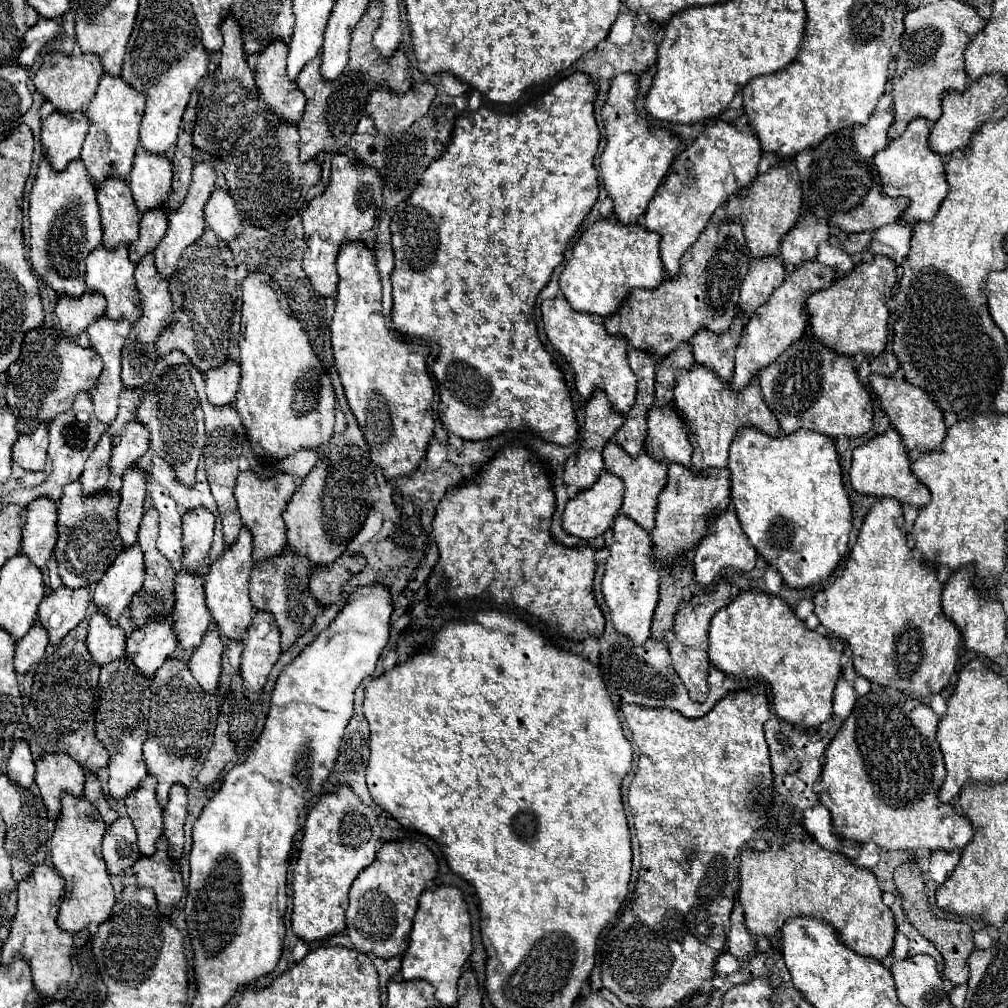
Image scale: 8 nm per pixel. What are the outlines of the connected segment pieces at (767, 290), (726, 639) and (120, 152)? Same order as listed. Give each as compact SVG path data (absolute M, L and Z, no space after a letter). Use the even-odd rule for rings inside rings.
M778 256L776 260L752 260L750 270L742 282L738 302L744 322L752 318L752 312L766 304L768 296L784 282L784 278L786 278L784 264L780 264Z
M756 590L740 592L736 600L732 600L726 608L716 612L710 624L708 660L714 668L722 670L726 676L766 678L772 686L774 712L780 720L812 730L832 718L832 694L840 678L840 652L830 644L826 636L808 630L806 624L798 616L794 616L792 608L778 596L768 596Z
M102 76L96 96L92 98L86 114L88 114L90 130L84 140L80 160L88 170L88 178L96 188L100 188L108 176L126 180L132 172L132 164L138 148L138 128L144 114L144 96L132 92L132 88L128 88L128 84L124 84L124 80L120 78Z

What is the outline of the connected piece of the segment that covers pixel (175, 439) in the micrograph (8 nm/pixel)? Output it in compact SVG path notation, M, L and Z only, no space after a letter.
M184 366L170 368L166 374L162 374L154 392L142 398L142 404L138 406L138 422L148 428L150 446L160 458L164 458L172 466L172 470L176 472L176 480L184 486L194 486L198 458L206 446L206 432L204 412L200 408L190 374Z

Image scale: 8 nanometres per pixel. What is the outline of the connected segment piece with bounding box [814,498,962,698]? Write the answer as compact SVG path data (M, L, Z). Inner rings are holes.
M892 498L878 500L864 518L844 572L814 596L814 612L830 636L848 642L858 676L864 676L878 686L912 692L916 698L928 698L940 694L950 684L950 678L956 672L958 646L962 640L956 626L942 612L942 584L936 578L936 570L926 566L926 562L908 548L902 524L902 506Z

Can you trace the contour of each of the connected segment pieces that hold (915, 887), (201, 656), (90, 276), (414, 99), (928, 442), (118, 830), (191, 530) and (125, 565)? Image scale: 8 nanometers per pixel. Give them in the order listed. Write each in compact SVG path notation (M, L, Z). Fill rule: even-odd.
M906 862L902 864L900 868L896 868L894 872L894 882L896 882L896 888L902 896L902 910L904 910L904 916L910 920L910 924L926 938L930 940L936 950L942 954L944 958L944 966L946 966L946 978L952 982L952 986L962 986L968 982L968 956L972 954L974 950L974 942L972 942L972 930L968 924L964 922L952 922L952 920L942 920L942 918L936 918L930 910L930 904L928 904L928 894L926 894L926 886L922 882L922 876L920 876L920 868L918 864L914 862Z
M216 630L208 632L204 644L192 652L188 668L198 684L208 694L216 694L220 690L220 674L222 674L222 640Z
M100 246L86 260L86 290L100 292L106 298L106 316L110 320L128 320L130 324L136 324L136 320L140 318L140 298L132 274L134 264L128 260L128 248L116 248L116 252L108 252Z
M428 82L412 86L404 96L390 94L384 88L372 92L366 114L374 120L374 128L382 136L392 136L408 130L416 120L428 114L436 88Z
M870 376L870 392L876 396L880 410L890 418L892 428L900 434L902 444L906 446L908 452L920 452L928 454L940 448L944 436L946 436L946 426L944 426L944 416L942 412L924 396L922 388L916 388L908 384L904 378L884 378L884 376Z
M128 816L118 818L106 828L102 854L108 866L108 872L112 876L124 874L128 868L136 864L136 860L140 858L140 852L136 846L136 828Z
M200 508L200 512L188 512L182 518L182 532L182 568L194 572L196 576L206 576L212 566L210 546L214 536L214 516L204 512L204 508Z
M134 544L128 550L122 550L120 556L112 562L108 572L94 590L94 606L108 616L110 624L118 624L120 612L130 604L134 592L142 588L144 582L144 562L142 550Z

